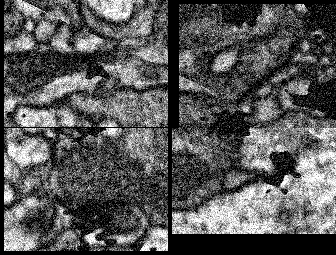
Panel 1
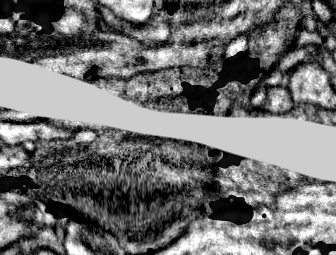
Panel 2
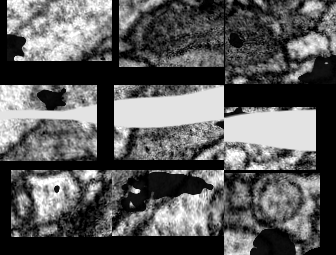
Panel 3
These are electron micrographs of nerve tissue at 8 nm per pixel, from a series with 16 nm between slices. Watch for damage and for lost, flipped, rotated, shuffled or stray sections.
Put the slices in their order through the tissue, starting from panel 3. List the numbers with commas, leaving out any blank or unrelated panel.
3, 1, 2

